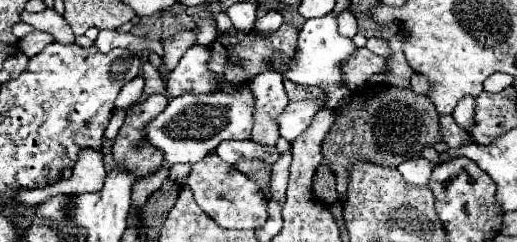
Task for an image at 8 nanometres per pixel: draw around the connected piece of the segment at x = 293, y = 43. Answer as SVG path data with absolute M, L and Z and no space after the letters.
M281 24L281 28L269 36L259 36L253 30L251 32L241 32L231 28L225 34L219 34L215 42L209 46L211 48L211 62L209 70L213 76L217 76L217 82L225 84L247 84L251 82L257 74L265 72L265 68L277 68L285 76L287 64L293 60L295 50L297 50L297 26L293 24Z

